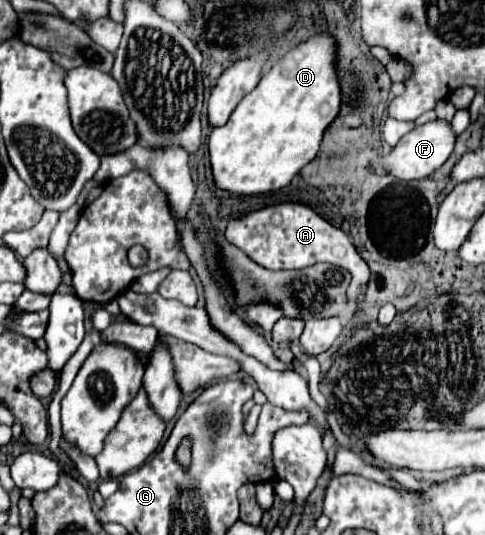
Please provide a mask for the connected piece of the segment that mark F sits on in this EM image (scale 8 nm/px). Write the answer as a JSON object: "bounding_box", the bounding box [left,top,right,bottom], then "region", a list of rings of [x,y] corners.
{"bounding_box":[382,119,456,181],"region":[[[438,119],[434,123],[416,127],[408,135],[404,135],[400,139],[400,143],[396,147],[392,147],[388,155],[382,157],[382,167],[384,167],[386,175],[392,175],[394,179],[400,179],[400,181],[424,179],[430,173],[434,173],[440,165],[446,163],[446,159],[450,157],[450,153],[454,149],[454,143],[456,143],[456,139],[454,139],[452,127],[448,123],[444,123],[442,119]]]}

